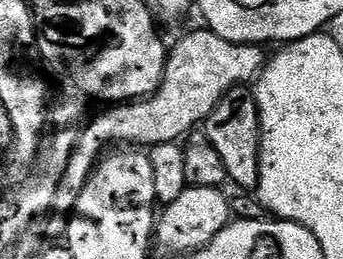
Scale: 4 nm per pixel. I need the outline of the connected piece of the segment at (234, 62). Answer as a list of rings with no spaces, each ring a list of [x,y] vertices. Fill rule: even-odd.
[[[208,27],[200,28],[171,45],[165,58],[165,74],[156,92],[139,101],[106,108],[109,109],[106,113],[99,114],[85,130],[77,133],[77,141],[67,160],[67,169],[55,191],[54,214],[72,214],[98,161],[110,147],[152,147],[180,142],[212,115],[217,104],[230,91],[248,86],[260,77],[267,60],[266,54],[261,54],[262,46],[231,43],[215,35]]]

